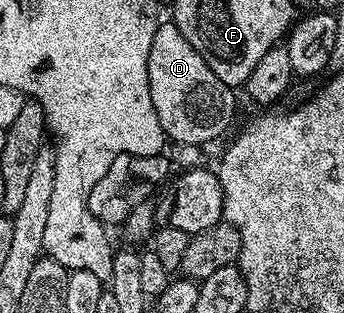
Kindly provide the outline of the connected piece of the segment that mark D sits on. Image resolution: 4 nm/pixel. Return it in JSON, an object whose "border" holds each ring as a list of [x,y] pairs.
{"border":[[[172,22],[158,23],[151,54],[147,54],[147,82],[151,90],[151,106],[159,114],[166,137],[177,144],[205,144],[221,136],[229,128],[237,112],[237,96],[230,85],[224,84],[203,62],[203,54],[183,38]]]}

